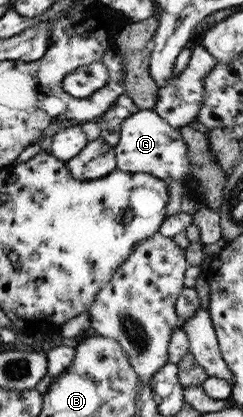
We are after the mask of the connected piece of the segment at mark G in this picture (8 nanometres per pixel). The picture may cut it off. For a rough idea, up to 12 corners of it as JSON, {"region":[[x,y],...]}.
{"region":[[153,110],[123,118],[113,146],[116,169],[182,181],[189,175],[179,130]]}

